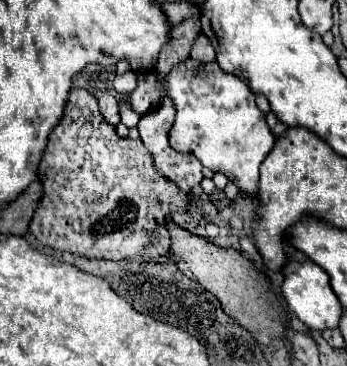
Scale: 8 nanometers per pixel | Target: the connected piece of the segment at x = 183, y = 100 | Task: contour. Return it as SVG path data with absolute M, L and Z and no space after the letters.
M186 58L168 72L166 80L158 80L156 70L136 72L138 86L126 96L130 108L144 116L156 110L164 98L170 98L176 108L176 120L170 130L170 146L176 152L196 156L202 166L224 174L238 190L250 198L258 196L258 166L272 150L276 136L266 124L266 116L258 110L254 94L236 76L226 76L216 62L202 64Z

